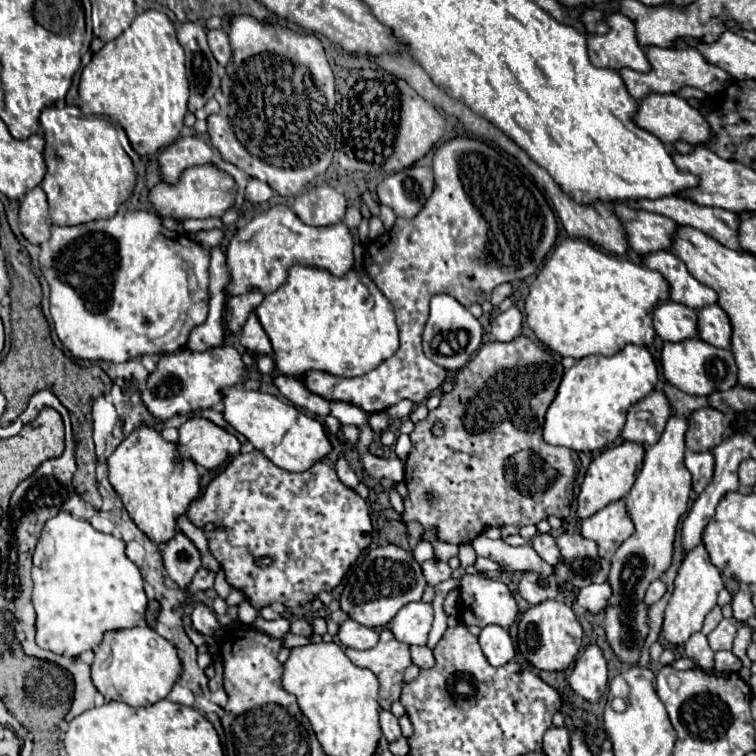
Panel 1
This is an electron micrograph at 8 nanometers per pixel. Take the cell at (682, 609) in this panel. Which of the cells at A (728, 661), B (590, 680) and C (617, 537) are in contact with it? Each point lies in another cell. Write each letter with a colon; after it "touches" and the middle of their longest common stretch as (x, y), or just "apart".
A: apart
B: apart
C: apart

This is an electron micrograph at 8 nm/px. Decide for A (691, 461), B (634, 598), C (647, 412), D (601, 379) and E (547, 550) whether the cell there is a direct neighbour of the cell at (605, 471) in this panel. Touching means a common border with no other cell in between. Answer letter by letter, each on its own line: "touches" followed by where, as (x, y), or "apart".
A: apart
B: touches (637, 473)
C: touches (634, 442)
D: touches (607, 447)
E: apart

